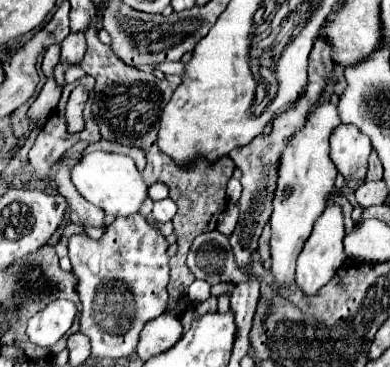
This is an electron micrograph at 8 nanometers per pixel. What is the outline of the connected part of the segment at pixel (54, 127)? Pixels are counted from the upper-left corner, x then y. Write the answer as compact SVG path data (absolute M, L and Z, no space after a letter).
M83 77L83 79L77 79L75 83L71 85L65 85L63 87L63 95L61 95L61 101L55 109L55 113L51 115L51 119L47 121L47 125L43 127L43 131L39 133L33 149L29 151L29 161L33 165L33 171L39 179L47 179L53 171L53 165L59 161L59 157L65 155L67 149L71 149L77 141L89 141L89 143L95 143L101 139L99 135L99 127L95 125L95 121L91 119L91 101L85 105L85 111L83 111L83 119L85 119L85 129L79 131L79 133L71 133L67 129L67 121L65 121L65 107L67 107L67 99L69 99L69 93L77 87L77 85L91 85L91 79L89 77Z

